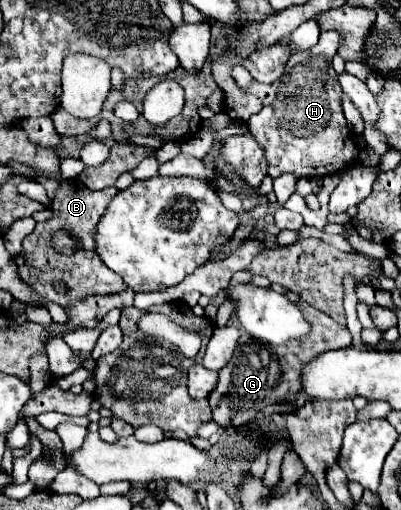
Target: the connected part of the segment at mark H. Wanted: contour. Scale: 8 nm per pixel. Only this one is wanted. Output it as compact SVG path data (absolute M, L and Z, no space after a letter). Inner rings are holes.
M323 31L319 35L319 43L309 51L295 51L289 57L285 73L281 79L265 85L251 77L251 73L235 65L231 69L231 77L235 79L237 87L259 95L263 101L261 113L253 115L247 121L249 133L257 139L257 143L265 149L269 161L269 175L275 179L285 171L291 171L299 177L313 177L315 175L315 161L321 159L321 151L329 151L329 175L339 173L351 161L357 159L359 149L351 131L347 129L347 121L341 109L341 85L337 73L333 71L331 59L337 55L343 37L337 31ZM293 159L303 159L295 167ZM309 159L309 161L307 161ZM287 163L287 165L285 165Z

